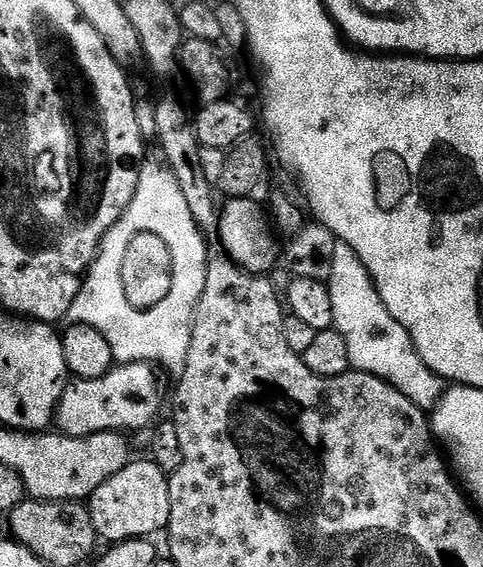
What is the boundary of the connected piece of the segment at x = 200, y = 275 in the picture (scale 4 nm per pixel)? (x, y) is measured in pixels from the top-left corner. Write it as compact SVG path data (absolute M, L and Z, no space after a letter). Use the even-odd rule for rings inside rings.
M147 161L140 166L137 189L133 192L131 203L101 240L97 256L82 280L81 289L75 295L67 317L70 322L90 325L96 333L101 333L111 347L114 362L144 361L158 366L161 364L163 368L170 369L173 375L177 375L187 359L187 347L193 330L193 311L205 286L205 266L209 263L210 254L205 253L205 241L197 230L200 229L198 222L193 220L187 203L181 200L181 192L173 174L164 164L156 165L153 161ZM143 232L161 233L169 241L170 248L175 249L177 276L167 305L141 316L132 314L129 307L124 305L119 267L126 244L130 243L133 236Z

